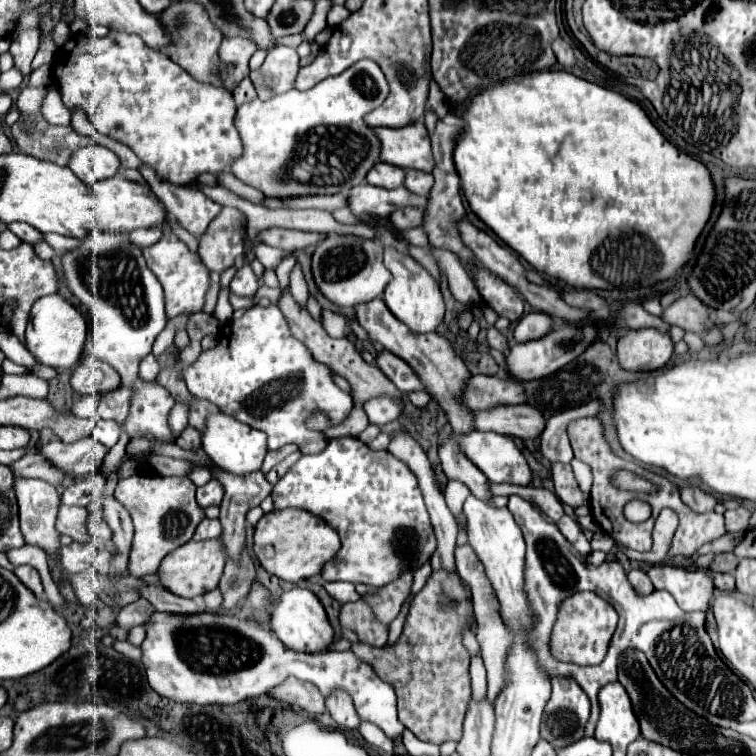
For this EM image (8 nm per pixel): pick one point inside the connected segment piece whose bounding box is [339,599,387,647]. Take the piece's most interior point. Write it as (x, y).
(357, 616)

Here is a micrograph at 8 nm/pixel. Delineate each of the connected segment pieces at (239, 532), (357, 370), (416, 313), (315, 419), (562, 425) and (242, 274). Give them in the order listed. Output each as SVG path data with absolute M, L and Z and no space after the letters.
M209 467L209 469L213 473L213 477L219 479L219 483L225 489L225 497L223 497L223 503L221 503L221 517L219 517L221 525L223 525L221 539L223 539L223 545L227 549L227 555L237 559L239 553L241 553L241 547L245 543L245 515L251 507L257 507L271 493L273 487L267 483L267 479L261 471L255 471L255 473L249 473L247 477L243 477L243 475L227 473L227 471L217 469L217 467Z
M283 291L283 295L281 295L281 299L277 301L277 305L279 305L279 309L285 313L285 317L287 317L289 325L291 325L291 333L293 333L299 341L303 341L303 343L309 347L311 355L313 355L317 361L325 363L329 369L333 369L337 375L341 375L341 377L345 377L345 379L349 381L351 391L353 391L353 403L355 403L355 405L353 405L353 411L357 411L357 407L363 407L363 403L369 401L371 397L379 397L379 395L399 397L399 389L397 389L375 365L365 363L365 361L361 359L361 355L357 353L357 349L353 347L353 343L349 343L347 339L331 339L331 337L325 333L323 325L321 325L319 321L313 321L311 315L307 313L307 309L301 309L301 307L291 299L289 291Z
M385 247L385 267L391 271L391 281L387 283L383 291L383 301L403 321L407 327L411 327L415 333L429 333L435 331L437 325L443 321L445 305L443 295L439 289L439 283L431 277L431 273L417 263L411 255L397 251L395 247Z
M313 413L309 419L307 419L307 427L311 429L311 431L323 431L323 429L329 429L329 427L333 427L331 425L331 421L327 421L327 415L321 415L321 413Z
M593 401L589 405L581 405L577 409L569 409L569 411L563 411L563 413L557 413L553 415L541 437L539 437L539 457L549 461L549 463L571 463L573 459L573 449L569 445L569 439L567 439L567 423L573 421L573 419L579 419L579 417L591 417L595 415L603 405Z
M241 265L231 281L231 293L239 295L239 297L253 297L257 293L259 285L257 285L257 277L251 271L249 265Z

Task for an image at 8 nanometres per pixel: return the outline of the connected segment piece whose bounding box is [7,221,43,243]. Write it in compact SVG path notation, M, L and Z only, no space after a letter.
M15 221L15 225L7 225L7 229L13 231L13 233L15 233L21 241L25 241L25 243L43 241L43 235L41 235L37 229L33 229L31 225L23 225L23 223L17 223L17 221Z

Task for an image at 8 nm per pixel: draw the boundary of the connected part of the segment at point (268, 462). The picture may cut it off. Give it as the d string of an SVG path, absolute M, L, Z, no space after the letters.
M293 445L293 447L283 447L283 449L277 449L277 451L269 451L267 453L267 457L265 457L265 461L263 461L263 467L261 467L261 471L263 473L269 473L277 463L281 463L287 455L291 455L293 451L297 451L297 447Z

